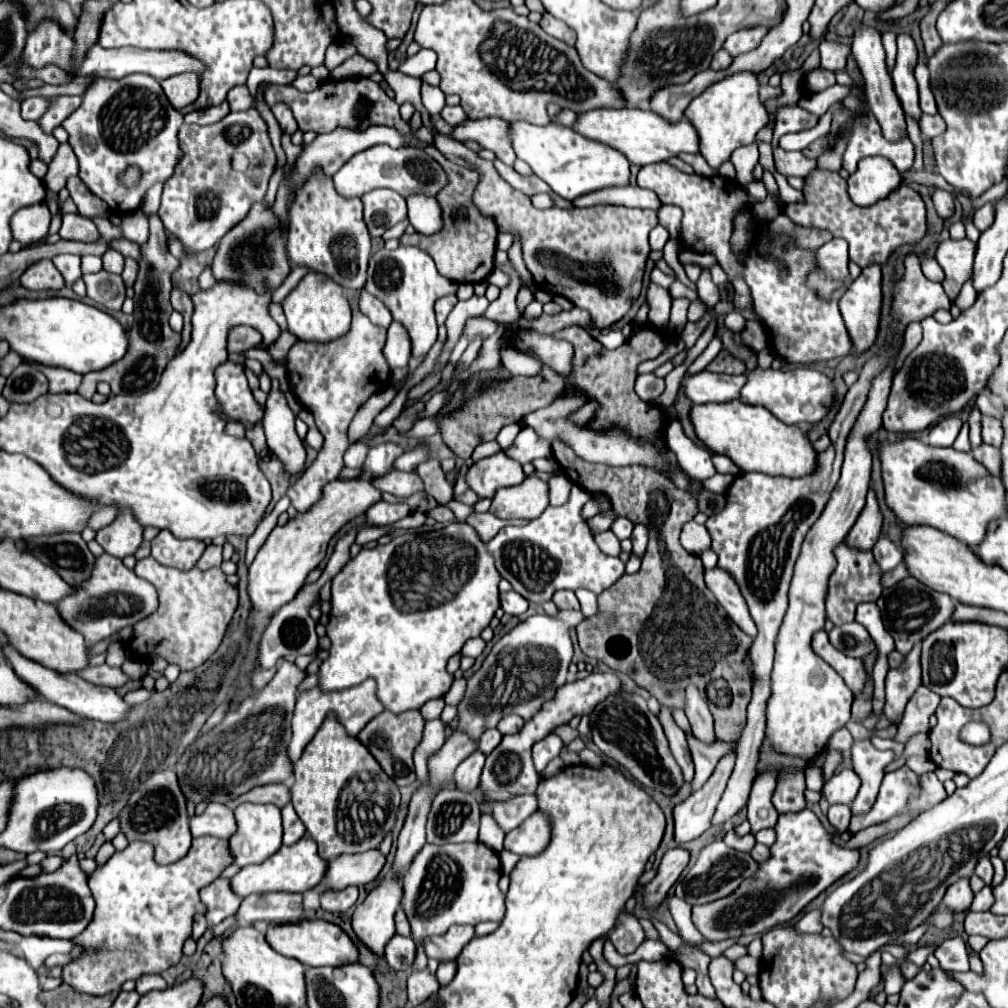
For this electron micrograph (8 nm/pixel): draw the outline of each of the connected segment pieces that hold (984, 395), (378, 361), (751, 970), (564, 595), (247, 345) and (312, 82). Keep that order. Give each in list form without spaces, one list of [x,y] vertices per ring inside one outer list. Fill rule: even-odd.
[[[983,389],[976,397],[977,406],[981,413],[984,415],[990,415],[998,419],[1002,418],[1002,411],[995,409],[989,399],[988,393]]]
[[[358,309],[352,313],[350,331],[328,343],[298,341],[288,351],[288,373],[296,397],[314,415],[320,433],[324,435],[324,445],[318,457],[304,473],[288,487],[286,495],[296,511],[310,509],[322,495],[322,487],[334,481],[344,467],[342,455],[348,449],[348,425],[354,419],[358,405],[364,403],[372,393],[382,391],[390,383],[390,367],[382,357],[382,347],[386,339],[386,329],[376,327]]]
[[[750,955],[748,957],[742,957],[742,959],[734,961],[734,963],[736,963],[736,969],[740,969],[746,977],[758,973],[758,961],[754,957],[750,957]]]
[[[558,591],[558,593],[554,593],[552,601],[554,601],[560,609],[580,609],[580,603],[578,603],[574,591]]]
[[[232,327],[228,333],[228,353],[238,353],[252,349],[262,343],[262,335],[250,327]]]
[[[311,74],[305,76],[298,76],[292,85],[297,88],[299,91],[313,91],[319,85],[321,81],[313,77]]]

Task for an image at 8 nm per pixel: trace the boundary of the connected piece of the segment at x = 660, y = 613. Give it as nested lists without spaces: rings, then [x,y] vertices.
[[[556,441],[552,445],[552,451],[564,475],[572,483],[582,485],[582,489],[586,489],[588,493],[606,495],[612,501],[614,511],[618,515],[628,517],[632,523],[646,525],[652,535],[648,539],[646,559],[642,559],[640,571],[620,577],[610,589],[606,589],[598,597],[598,605],[600,605],[598,613],[590,619],[584,619],[576,627],[582,653],[588,655],[590,659],[598,659],[606,663],[614,671],[630,675],[640,687],[648,689],[660,701],[660,705],[684,707],[686,687],[696,685],[708,697],[708,707],[710,707],[710,713],[714,715],[716,737],[720,741],[738,739],[742,733],[742,725],[746,725],[746,705],[750,703],[750,691],[752,691],[748,671],[742,663],[752,645],[752,637],[748,637],[728,617],[728,613],[722,609],[722,605],[714,599],[714,595],[706,587],[704,567],[702,567],[700,557],[688,553],[678,541],[682,525],[692,521],[694,515],[698,513],[694,497],[690,493],[674,489],[666,477],[650,469],[642,469],[642,467],[614,469],[608,465],[586,463],[580,457],[574,457],[574,453],[570,453],[570,447],[562,445],[562,441]]]

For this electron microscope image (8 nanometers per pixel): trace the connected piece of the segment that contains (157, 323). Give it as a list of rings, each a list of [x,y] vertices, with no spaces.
[[[156,213],[148,215],[150,223],[150,239],[146,245],[142,245],[142,259],[138,261],[140,273],[134,285],[134,325],[128,331],[128,351],[126,355],[94,373],[84,375],[82,385],[78,387],[78,393],[84,397],[92,397],[96,393],[96,383],[106,381],[112,387],[112,395],[142,395],[150,389],[154,389],[160,381],[160,375],[166,367],[166,363],[176,355],[180,345],[180,333],[174,333],[168,325],[168,317],[172,313],[170,305],[170,291],[172,283],[170,277],[178,269],[180,261],[170,255],[168,251],[168,237],[166,229]]]

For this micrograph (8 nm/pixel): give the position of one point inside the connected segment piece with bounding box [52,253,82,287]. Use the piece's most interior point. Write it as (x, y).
(69, 265)

